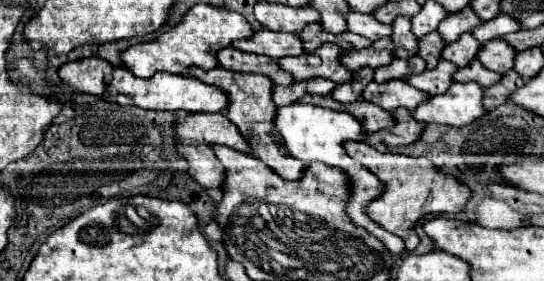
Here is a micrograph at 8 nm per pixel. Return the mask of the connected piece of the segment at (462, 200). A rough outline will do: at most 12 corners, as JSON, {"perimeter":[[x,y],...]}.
{"perimeter":[[348,142],[384,180],[370,216],[412,252],[428,212],[458,214],[472,190],[426,158]]}

